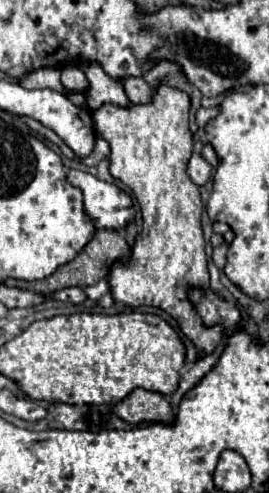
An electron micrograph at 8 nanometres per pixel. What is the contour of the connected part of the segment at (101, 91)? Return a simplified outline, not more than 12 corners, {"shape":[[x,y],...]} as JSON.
{"shape":[[95,61],[79,67],[89,81],[89,109],[129,105],[125,91]]}

